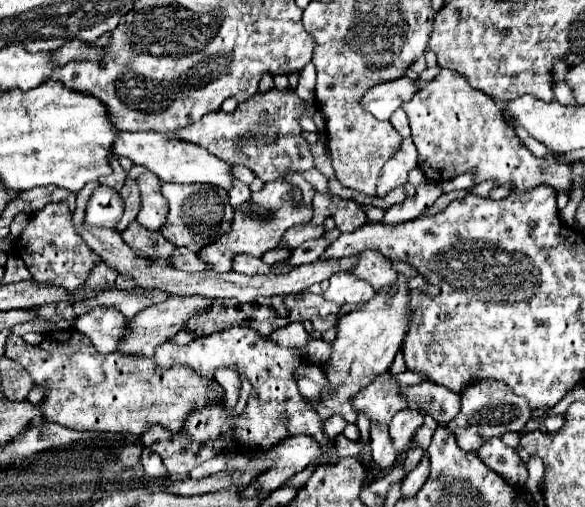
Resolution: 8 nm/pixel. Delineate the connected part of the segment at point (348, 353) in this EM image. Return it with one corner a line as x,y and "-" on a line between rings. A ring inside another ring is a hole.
399,275
397,295
389,297
389,291
381,289
371,301
367,301
365,309
355,309
345,317
341,317
341,321
337,323
337,337
331,343
331,355
327,361
329,369
323,371
329,381
329,389
321,393
321,399
309,403
319,413
321,419
329,419
331,415
339,413
347,423
357,421
357,413
355,409
351,409
351,397
355,397
355,393
359,393
359,389
363,389
379,373
389,371
395,353
399,351
403,337
409,331
407,319
407,311
411,311
409,299
411,297
407,295
407,277
-
389,299
393,301
387,303

